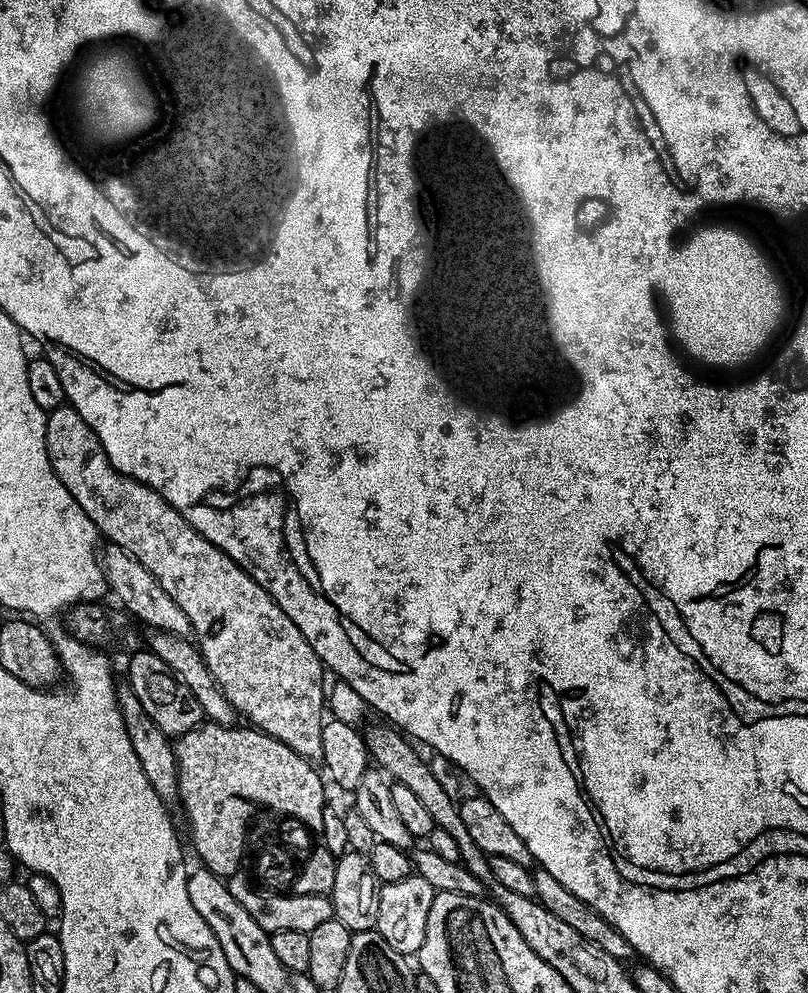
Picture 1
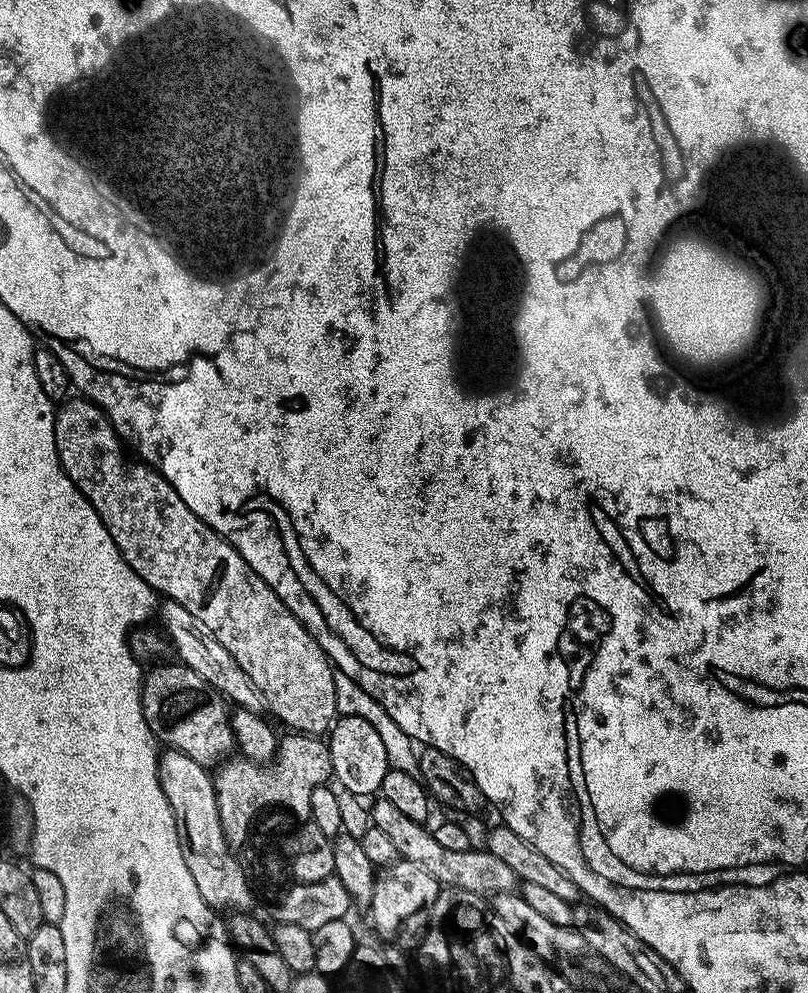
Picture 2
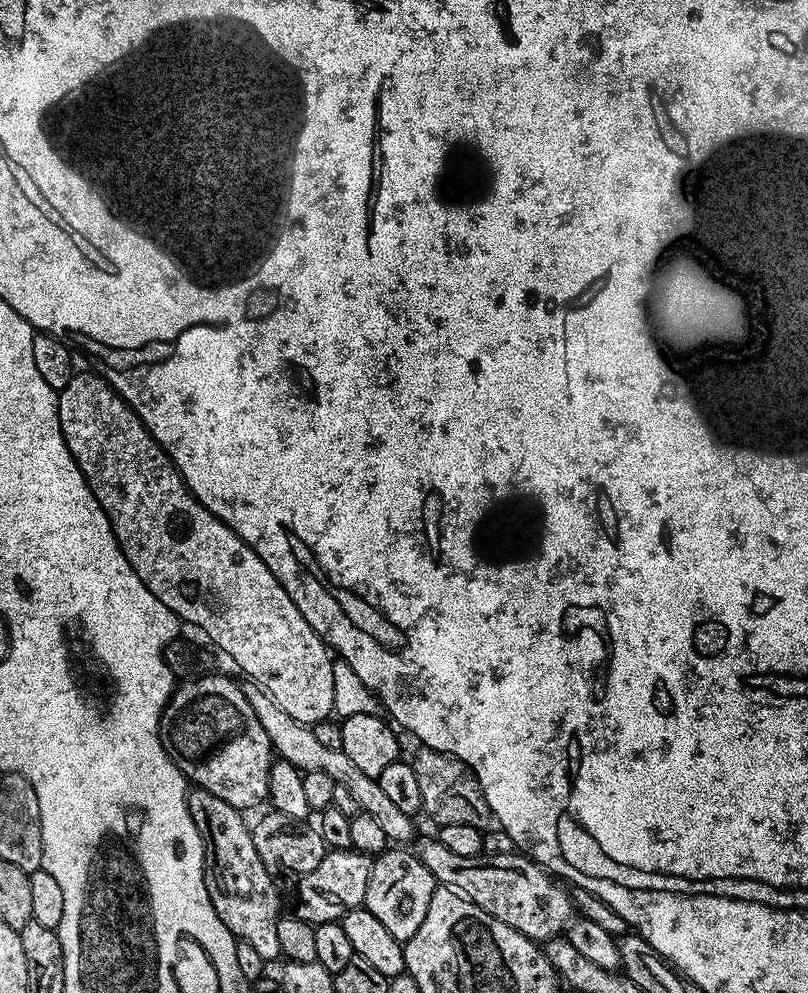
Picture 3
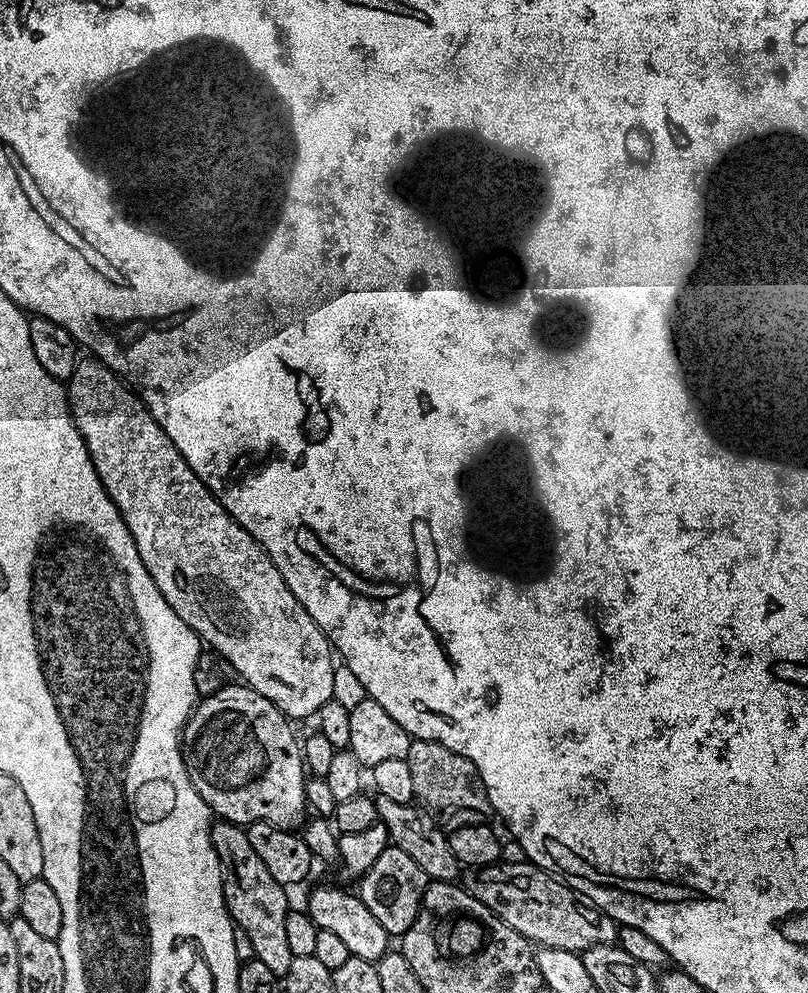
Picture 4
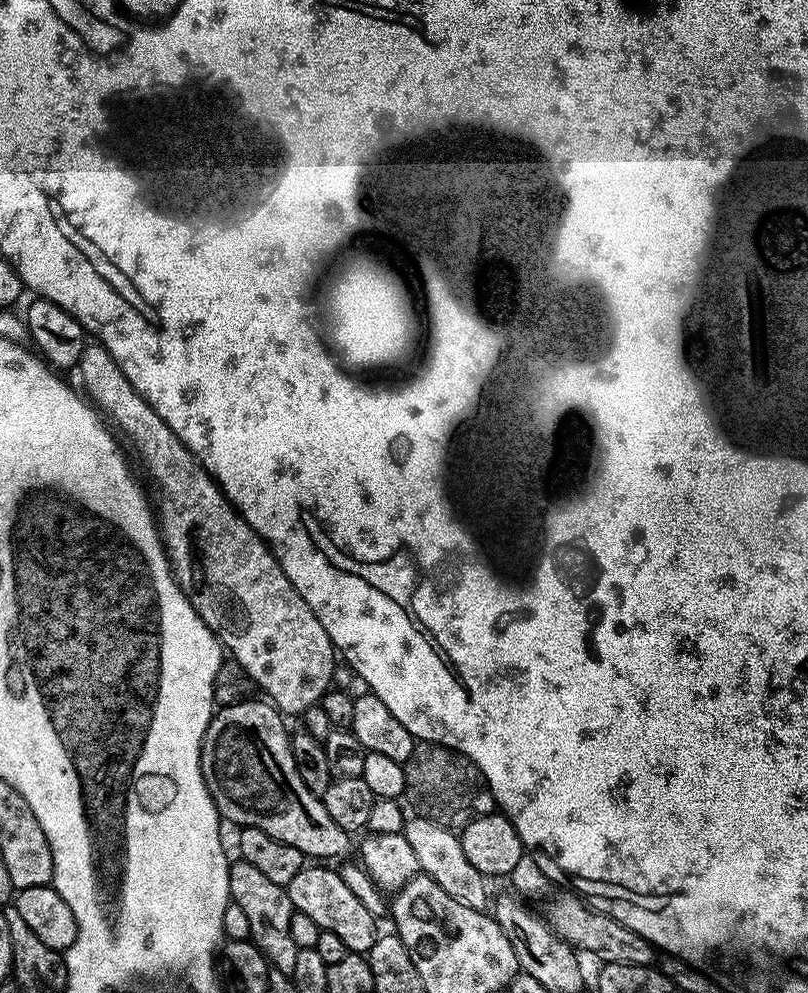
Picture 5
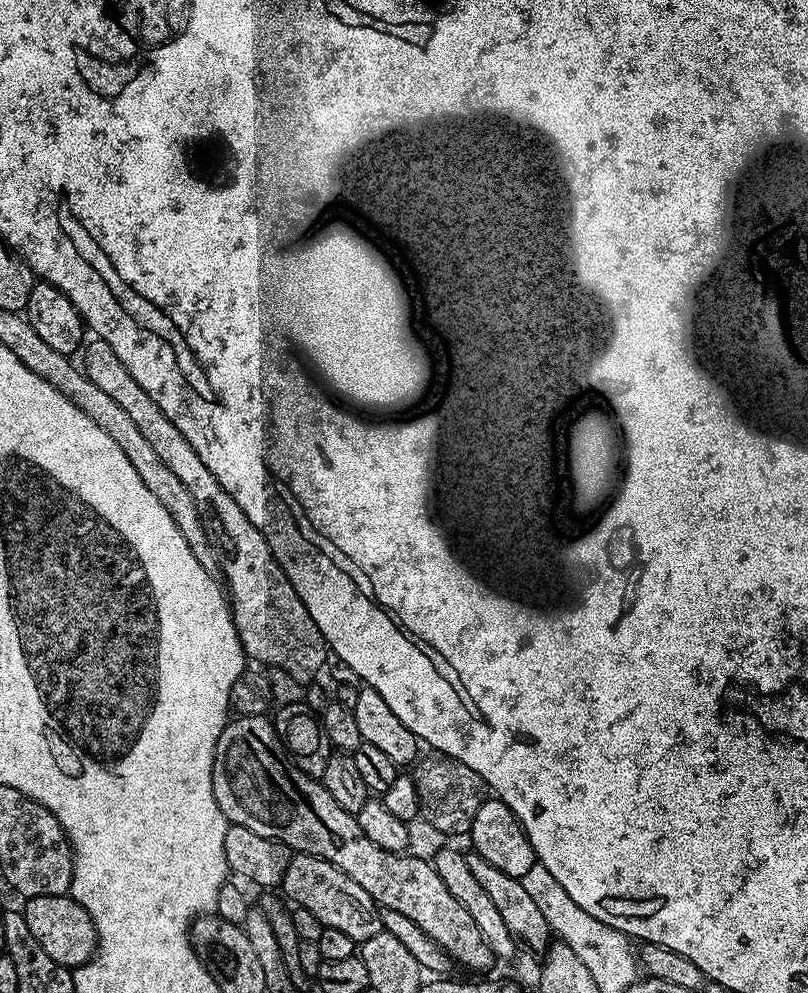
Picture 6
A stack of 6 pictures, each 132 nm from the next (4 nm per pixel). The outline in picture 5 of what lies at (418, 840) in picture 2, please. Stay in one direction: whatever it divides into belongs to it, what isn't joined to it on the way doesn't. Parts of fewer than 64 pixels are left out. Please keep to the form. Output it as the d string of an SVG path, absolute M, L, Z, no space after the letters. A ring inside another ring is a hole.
M571 890L561 892L564 892L561 896L553 895L547 901L549 904L546 921L566 943L581 953L600 952L604 964L642 966L646 969L651 969L655 965L652 963L655 962L656 956L658 957L658 949L649 940L642 938L642 934L634 934L634 930L622 926L622 922L610 918L605 912L599 912L585 897Z

